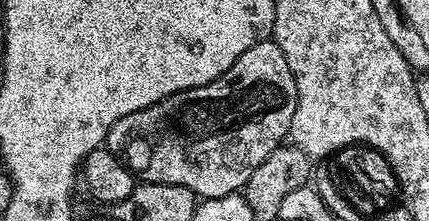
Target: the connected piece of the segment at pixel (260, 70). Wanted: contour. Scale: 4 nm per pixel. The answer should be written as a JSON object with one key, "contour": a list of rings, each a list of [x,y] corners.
{"contour":[[[262,40],[256,42],[251,48],[247,48],[247,52],[243,52],[243,56],[239,56],[239,60],[235,60],[235,64],[231,64],[231,68],[227,68],[227,72],[223,72],[215,80],[211,80],[199,88],[191,88],[190,90],[167,96],[163,101],[157,102],[144,110],[144,117],[157,118],[157,130],[148,130],[147,127],[140,126],[137,120],[130,121],[124,127],[126,130],[123,161],[129,167],[130,172],[141,182],[158,182],[159,184],[182,186],[197,195],[198,199],[201,200],[235,194],[245,187],[247,180],[251,180],[251,172],[255,172],[255,168],[259,168],[259,164],[263,164],[263,160],[267,160],[267,156],[271,156],[271,152],[275,152],[275,148],[282,145],[289,138],[291,116],[295,116],[296,107],[297,89],[295,88],[295,76],[291,72],[291,68],[287,68],[287,56],[283,56],[283,48],[279,48],[279,44],[275,41]]]}

